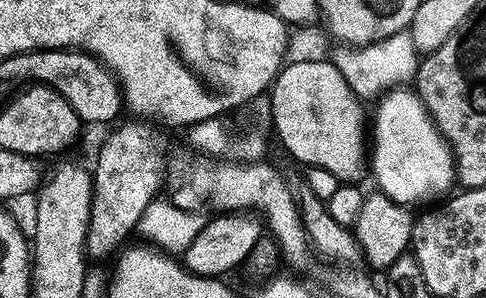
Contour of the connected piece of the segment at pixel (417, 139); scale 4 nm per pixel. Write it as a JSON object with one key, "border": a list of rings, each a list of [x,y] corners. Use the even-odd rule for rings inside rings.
{"border":[[[406,87],[393,88],[377,105],[374,151],[370,153],[370,171],[376,177],[375,186],[394,202],[405,206],[436,195],[447,196],[456,179],[454,156],[419,94]]]}

